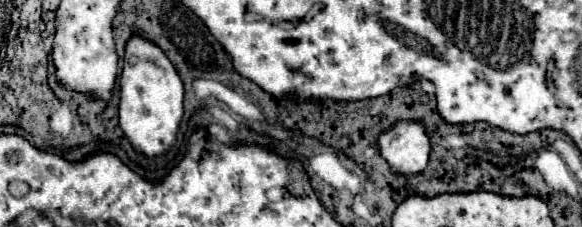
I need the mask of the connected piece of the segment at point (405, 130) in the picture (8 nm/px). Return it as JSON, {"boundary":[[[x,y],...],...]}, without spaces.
{"boundary":[[[401,120],[377,140],[379,154],[395,174],[419,174],[429,160],[429,138],[421,122]]]}

